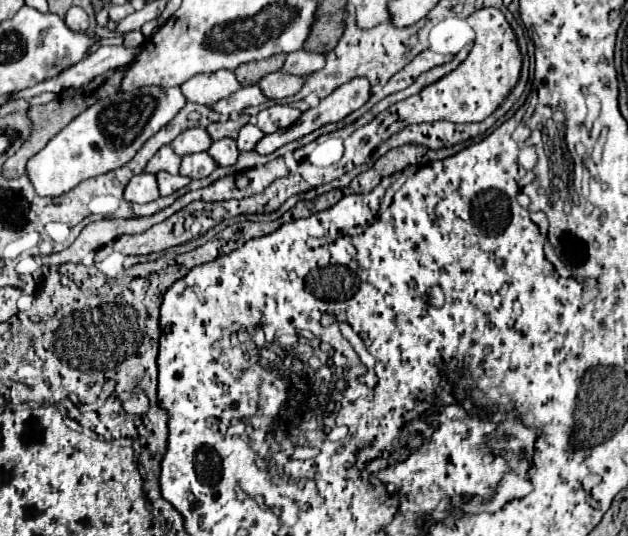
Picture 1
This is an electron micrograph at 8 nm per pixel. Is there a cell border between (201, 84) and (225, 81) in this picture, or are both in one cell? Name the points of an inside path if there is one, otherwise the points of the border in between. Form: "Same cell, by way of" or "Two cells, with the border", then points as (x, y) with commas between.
Same cell, by way of (212, 87)

